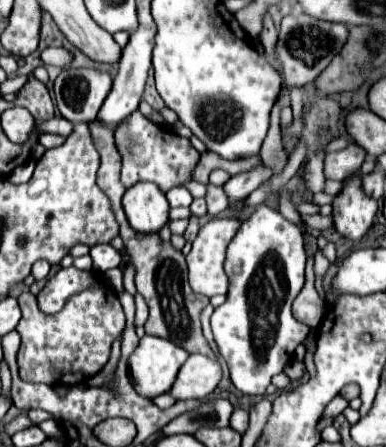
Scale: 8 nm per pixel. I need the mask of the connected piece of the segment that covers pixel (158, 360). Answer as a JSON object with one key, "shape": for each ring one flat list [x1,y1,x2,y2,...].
{"shape":[[145,335,129,357,129,373,135,391,147,399,167,393,187,357,189,353,175,343]]}

